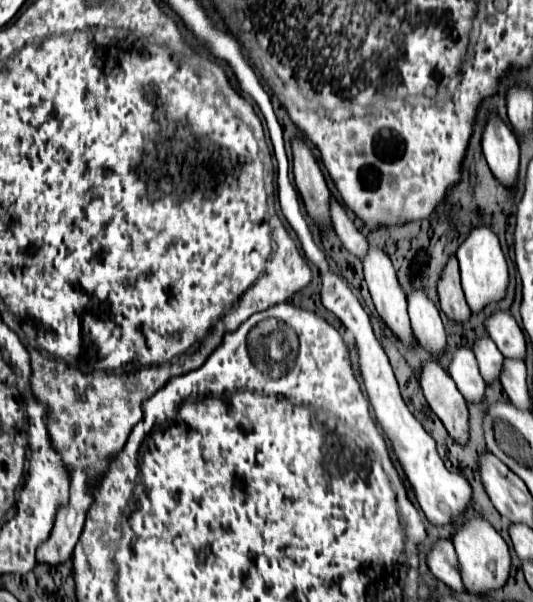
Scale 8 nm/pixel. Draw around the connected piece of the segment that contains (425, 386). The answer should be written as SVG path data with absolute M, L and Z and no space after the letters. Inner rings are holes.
M430 359L420 377L420 387L430 409L440 417L448 435L458 443L466 445L470 439L470 419L468 419L468 403L462 393L456 389L452 377L442 369L436 359Z

